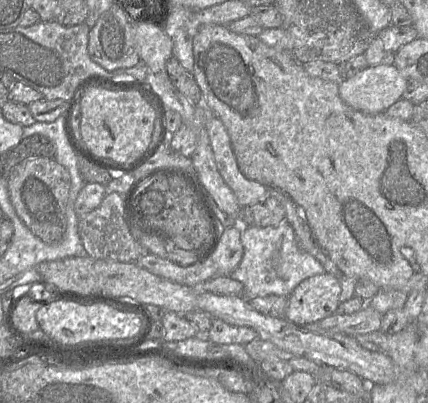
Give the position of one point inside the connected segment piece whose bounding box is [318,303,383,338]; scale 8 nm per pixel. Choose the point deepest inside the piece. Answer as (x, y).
(367, 320)

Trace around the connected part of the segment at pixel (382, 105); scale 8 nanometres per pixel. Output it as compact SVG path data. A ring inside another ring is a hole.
M393 65L367 66L339 82L341 100L354 110L375 115L402 98L407 79Z

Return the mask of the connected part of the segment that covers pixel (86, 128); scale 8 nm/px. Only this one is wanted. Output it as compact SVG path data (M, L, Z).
M92 87L85 92L80 109L80 138L94 155L117 162L133 163L150 148L157 116L139 92Z

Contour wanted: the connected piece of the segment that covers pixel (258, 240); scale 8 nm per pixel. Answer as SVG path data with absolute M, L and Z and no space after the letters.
M281 222L277 226L242 226L243 257L239 266L229 275L243 284L243 297L280 295L288 297L303 280L325 273L324 266L311 254L302 251L296 242L292 226Z

